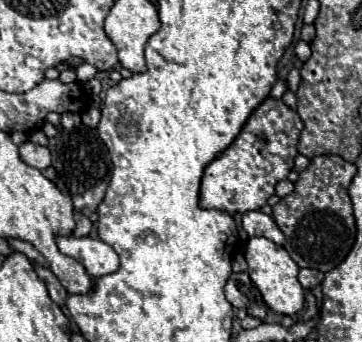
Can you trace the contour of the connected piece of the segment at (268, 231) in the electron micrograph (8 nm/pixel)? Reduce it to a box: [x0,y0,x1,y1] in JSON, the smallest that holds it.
[242,211,284,245]

